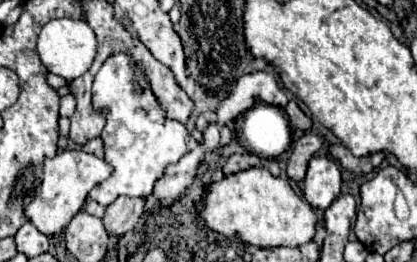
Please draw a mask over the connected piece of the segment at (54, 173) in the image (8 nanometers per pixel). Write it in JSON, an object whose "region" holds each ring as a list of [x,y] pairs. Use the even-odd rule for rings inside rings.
{"region":[[[66,149],[66,151],[60,151],[56,157],[46,159],[40,193],[28,205],[24,205],[24,213],[26,213],[28,221],[40,233],[44,233],[48,237],[60,233],[70,223],[70,219],[82,209],[82,205],[88,197],[88,191],[94,185],[108,179],[110,173],[112,173],[112,167],[104,159],[98,159],[98,157],[78,151],[78,149],[74,149],[74,151]]]}

